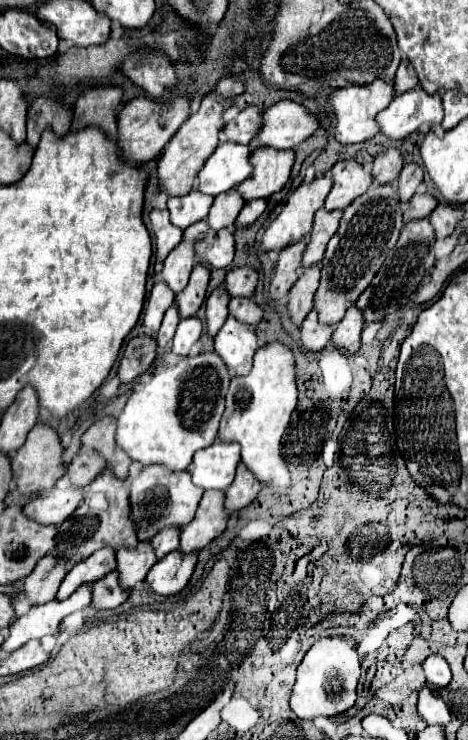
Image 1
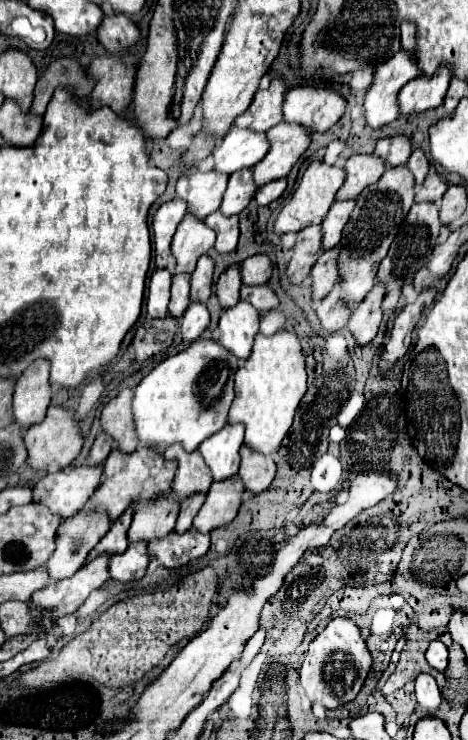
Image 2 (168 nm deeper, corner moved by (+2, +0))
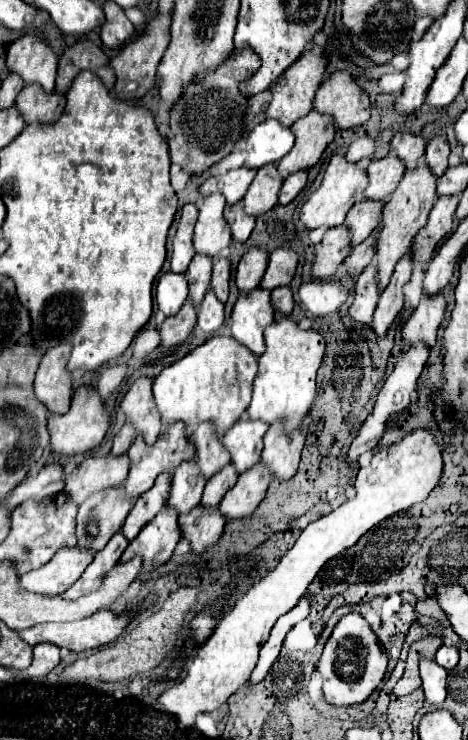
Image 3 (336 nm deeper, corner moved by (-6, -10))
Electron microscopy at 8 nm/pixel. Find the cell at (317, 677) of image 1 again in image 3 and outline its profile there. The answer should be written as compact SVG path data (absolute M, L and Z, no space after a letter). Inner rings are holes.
M349 612L337 622L333 634L325 642L325 650L317 668L323 674L323 692L329 704L333 706L361 704L381 684L387 670L387 652L379 644L369 622L361 614Z

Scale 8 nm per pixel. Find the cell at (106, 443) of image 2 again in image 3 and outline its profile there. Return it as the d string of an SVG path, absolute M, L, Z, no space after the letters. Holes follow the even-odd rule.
M125 422L123 428L117 432L117 436L115 436L115 440L113 440L113 450L111 450L111 454L115 454L115 456L125 454L125 452L129 450L129 446L133 444L133 438L135 438L135 428L133 428L129 422Z

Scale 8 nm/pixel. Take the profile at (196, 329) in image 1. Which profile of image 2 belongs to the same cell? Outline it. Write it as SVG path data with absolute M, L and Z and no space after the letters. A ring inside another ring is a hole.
M189 304L185 314L181 316L181 338L185 344L195 342L209 324L209 312L205 304Z

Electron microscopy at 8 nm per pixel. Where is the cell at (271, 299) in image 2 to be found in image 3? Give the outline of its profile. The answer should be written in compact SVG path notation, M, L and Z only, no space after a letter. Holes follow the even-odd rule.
M279 286L279 288L275 288L273 294L271 294L271 300L277 306L277 310L281 310L283 314L291 314L291 310L295 306L291 286Z

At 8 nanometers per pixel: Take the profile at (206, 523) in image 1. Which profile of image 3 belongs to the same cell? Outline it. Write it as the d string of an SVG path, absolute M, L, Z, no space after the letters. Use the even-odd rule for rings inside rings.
M259 462L247 472L239 474L239 480L233 488L227 490L225 498L219 504L219 510L227 518L245 518L255 512L259 502L265 498L267 486L271 482L271 470Z

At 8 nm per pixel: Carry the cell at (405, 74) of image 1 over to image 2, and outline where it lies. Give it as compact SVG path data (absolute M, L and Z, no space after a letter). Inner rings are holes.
M411 22L401 24L401 48L407 52L415 52L415 26Z

